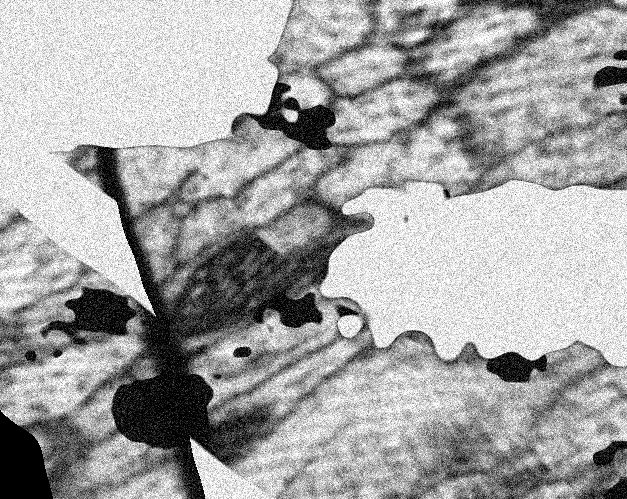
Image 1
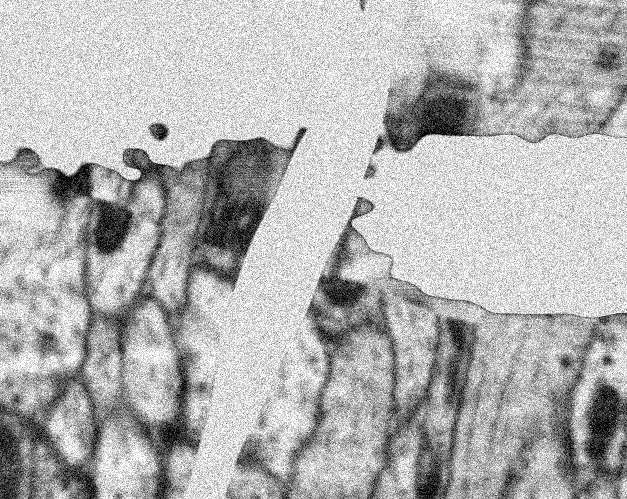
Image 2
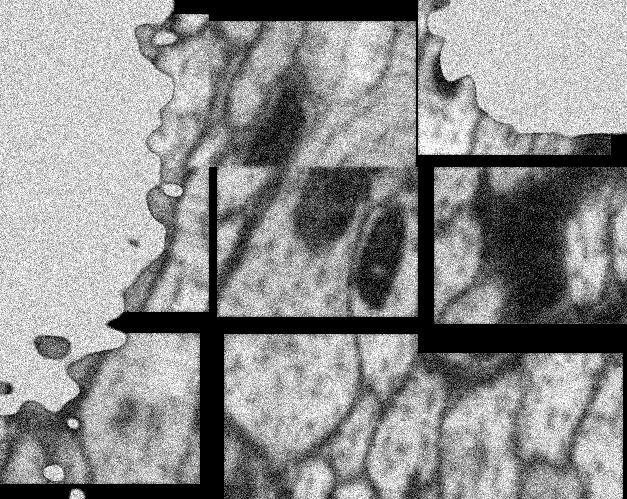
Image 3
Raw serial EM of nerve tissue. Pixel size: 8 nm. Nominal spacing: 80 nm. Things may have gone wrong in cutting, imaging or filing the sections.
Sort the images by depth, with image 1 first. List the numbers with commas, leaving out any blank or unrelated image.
1, 2, 3

